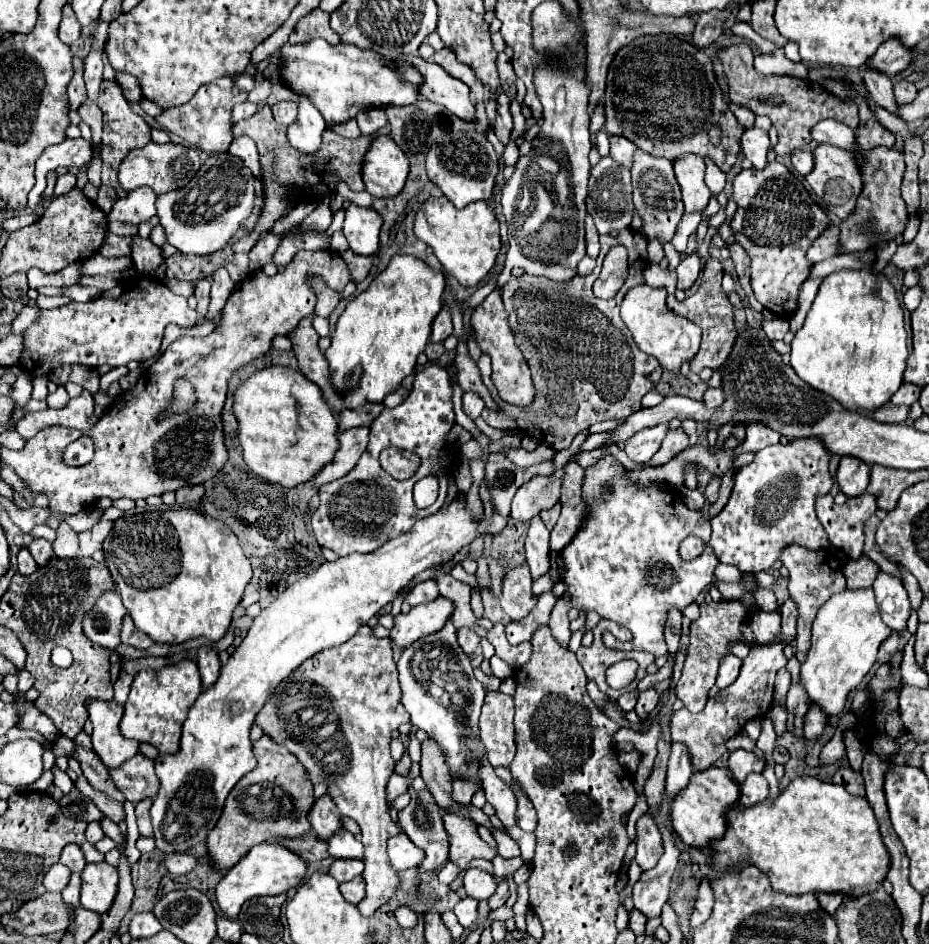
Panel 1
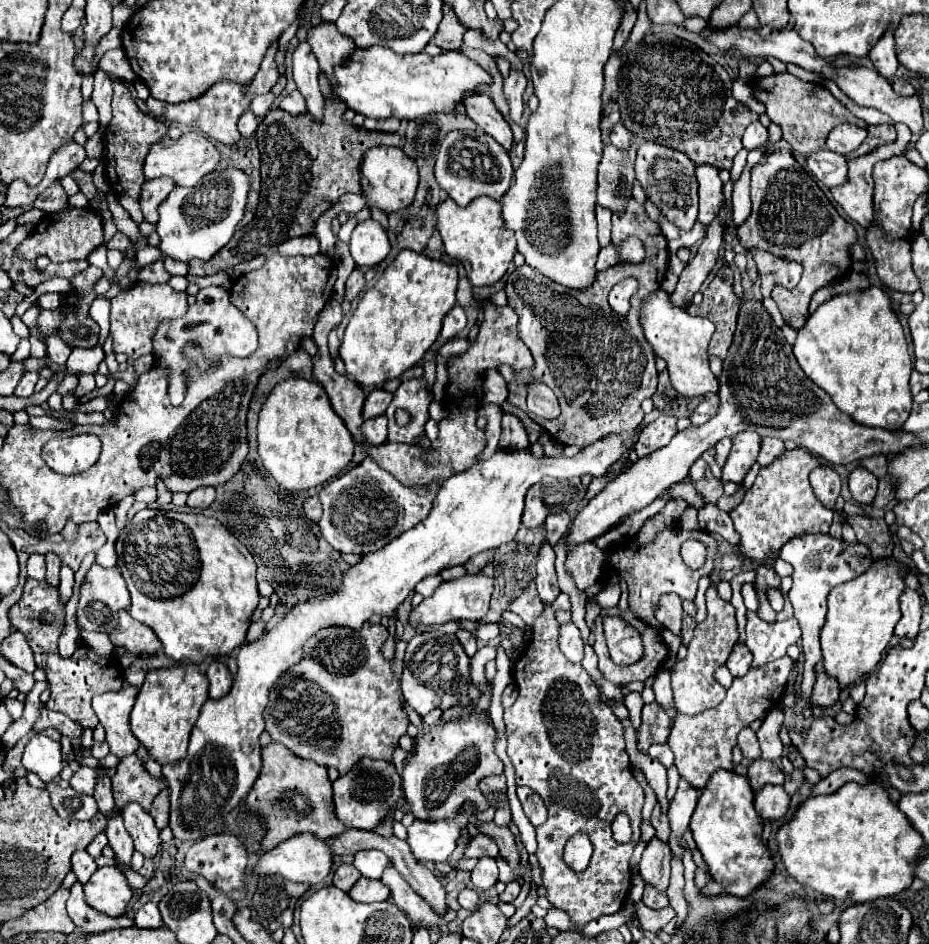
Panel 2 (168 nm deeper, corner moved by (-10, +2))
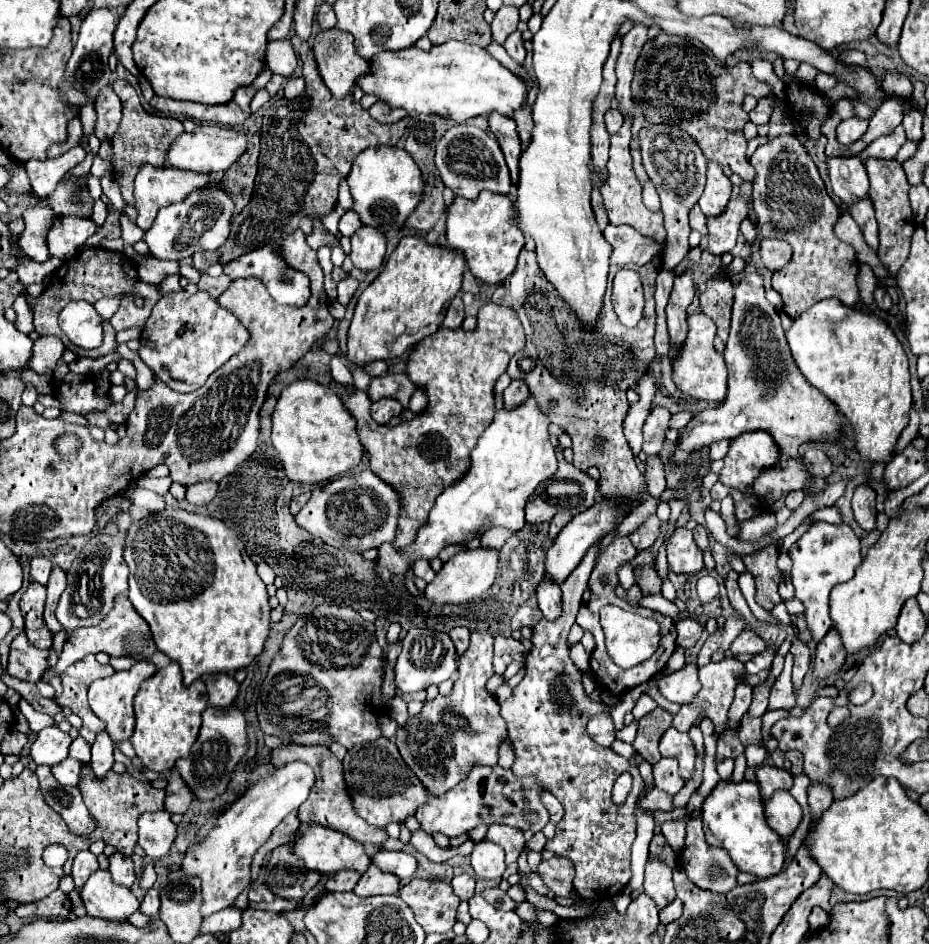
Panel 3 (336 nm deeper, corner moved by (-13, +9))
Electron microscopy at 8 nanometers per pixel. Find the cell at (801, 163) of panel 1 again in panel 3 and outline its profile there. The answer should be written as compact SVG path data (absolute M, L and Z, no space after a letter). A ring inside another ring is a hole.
M858 156L828 158L828 172L832 190L846 208L868 198L868 174Z

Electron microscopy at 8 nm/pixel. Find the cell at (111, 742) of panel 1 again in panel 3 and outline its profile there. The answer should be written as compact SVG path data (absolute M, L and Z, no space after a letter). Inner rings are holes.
M140 660L136 662L132 668L128 670L122 670L122 672L114 672L112 676L108 678L102 678L102 680L96 680L92 682L92 686L88 688L88 704L92 708L92 712L104 720L106 724L106 732L110 734L110 738L114 742L122 742L122 740L128 740L132 730L134 730L134 710L132 710L132 698L136 696L140 684L144 680L148 680L150 676L156 674L156 666L150 662L150 660Z

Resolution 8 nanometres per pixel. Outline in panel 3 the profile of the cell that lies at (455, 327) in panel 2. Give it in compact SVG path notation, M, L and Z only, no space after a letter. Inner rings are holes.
M460 296L452 298L452 302L448 304L448 310L446 310L446 318L444 318L444 326L446 328L460 328L462 326L462 320L464 320L464 302Z

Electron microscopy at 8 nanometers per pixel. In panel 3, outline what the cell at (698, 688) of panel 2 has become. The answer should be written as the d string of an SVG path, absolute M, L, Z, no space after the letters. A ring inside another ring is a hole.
M686 664L682 670L674 674L664 674L658 680L658 692L676 704L688 704L694 700L694 696L700 690L698 682L698 668L692 664Z

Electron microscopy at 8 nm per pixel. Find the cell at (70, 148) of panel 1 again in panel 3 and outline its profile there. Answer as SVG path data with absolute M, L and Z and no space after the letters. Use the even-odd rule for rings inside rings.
M76 146L68 152L64 152L62 156L54 158L54 160L28 160L24 164L26 174L30 178L32 190L38 198L46 198L54 192L54 188L58 186L58 182L76 166L84 160L86 152L82 146Z

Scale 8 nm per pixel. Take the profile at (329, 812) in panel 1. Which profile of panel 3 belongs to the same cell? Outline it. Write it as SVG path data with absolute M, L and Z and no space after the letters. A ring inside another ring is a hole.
M388 738L356 744L346 752L342 764L348 790L354 798L354 808L372 826L384 828L390 822L404 822L408 816L414 816L418 806L422 806L430 796L424 790L424 784L402 760L396 744Z

